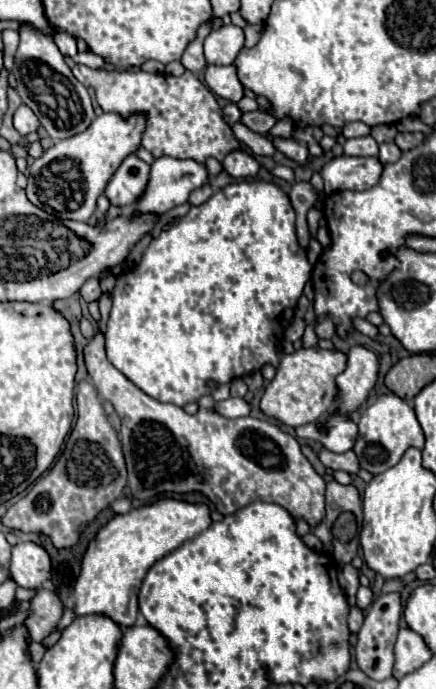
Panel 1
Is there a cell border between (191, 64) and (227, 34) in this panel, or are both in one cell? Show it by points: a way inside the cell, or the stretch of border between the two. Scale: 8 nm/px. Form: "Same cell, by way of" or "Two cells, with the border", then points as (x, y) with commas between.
Two cells, with the border (207, 65), (203, 50), (203, 44), (205, 38), (213, 30)

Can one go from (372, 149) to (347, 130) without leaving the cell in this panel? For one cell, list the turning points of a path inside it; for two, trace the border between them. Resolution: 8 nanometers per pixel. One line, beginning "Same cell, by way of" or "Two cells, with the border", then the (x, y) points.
Two cells, with the border (344, 140), (370, 135)

